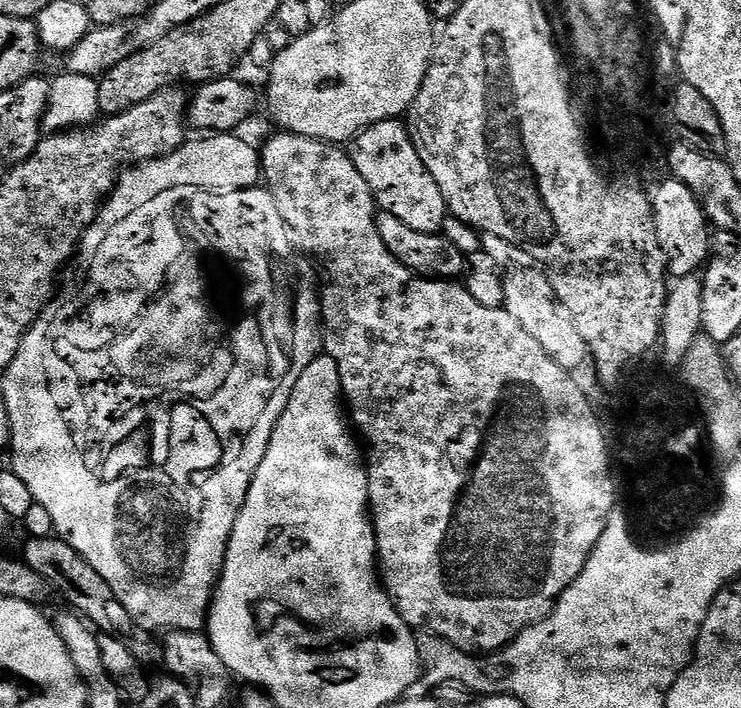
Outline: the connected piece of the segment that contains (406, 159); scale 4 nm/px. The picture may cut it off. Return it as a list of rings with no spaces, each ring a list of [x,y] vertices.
[[[399,119],[383,120],[359,132],[356,139],[351,141],[350,155],[354,166],[358,166],[358,174],[362,174],[366,186],[370,186],[370,194],[376,200],[379,211],[394,214],[394,218],[398,218],[398,222],[406,222],[410,230],[440,232],[443,229],[444,219],[449,219],[450,213],[442,198],[442,190],[438,190],[438,182],[430,178],[422,158],[418,158],[418,150],[410,138],[407,127]]]

